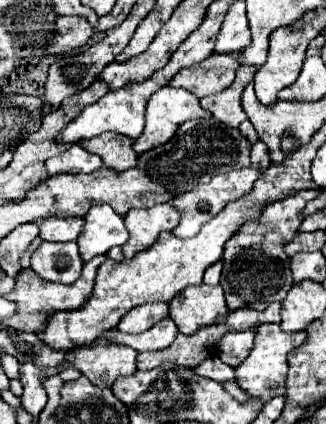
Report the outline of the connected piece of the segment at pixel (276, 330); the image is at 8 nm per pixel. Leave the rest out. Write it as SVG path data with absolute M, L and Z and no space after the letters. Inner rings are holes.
M261 324L257 328L255 344L253 344L251 354L245 358L245 362L241 366L235 368L235 376L237 376L239 386L243 390L247 390L251 396L257 396L257 398L261 398L265 402L269 402L275 396L285 394L285 376L287 376L287 370L289 370L287 354L293 348L301 346L305 342L305 338L307 338L305 332L287 334L287 332L281 330L279 324Z

